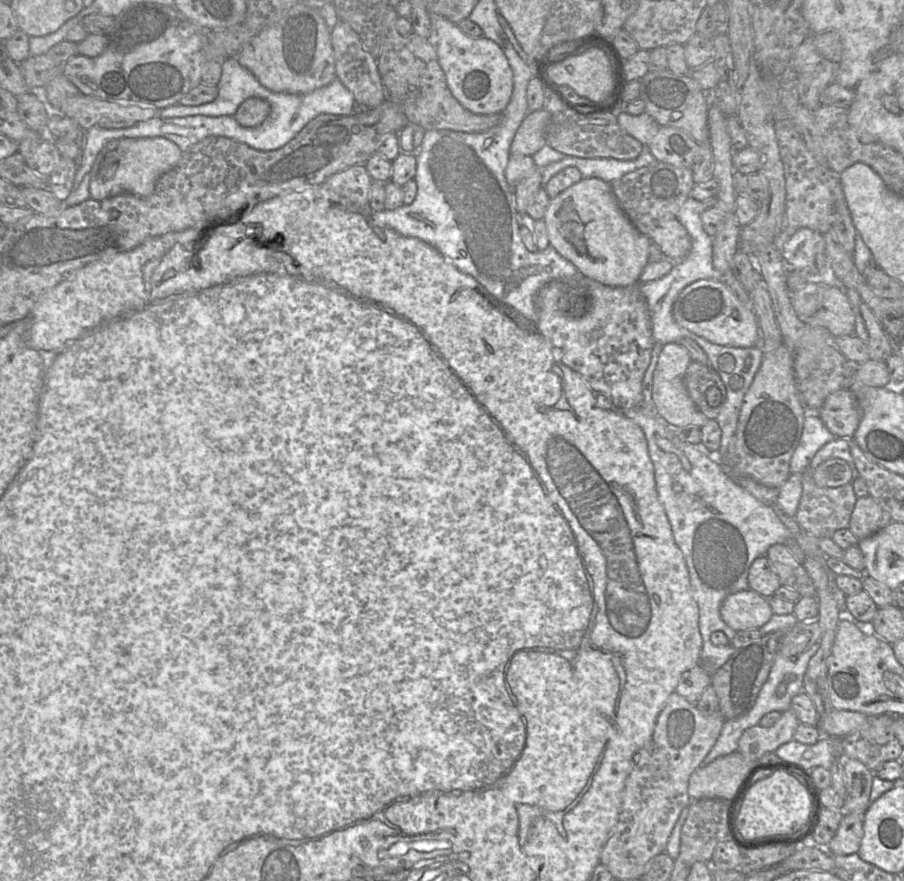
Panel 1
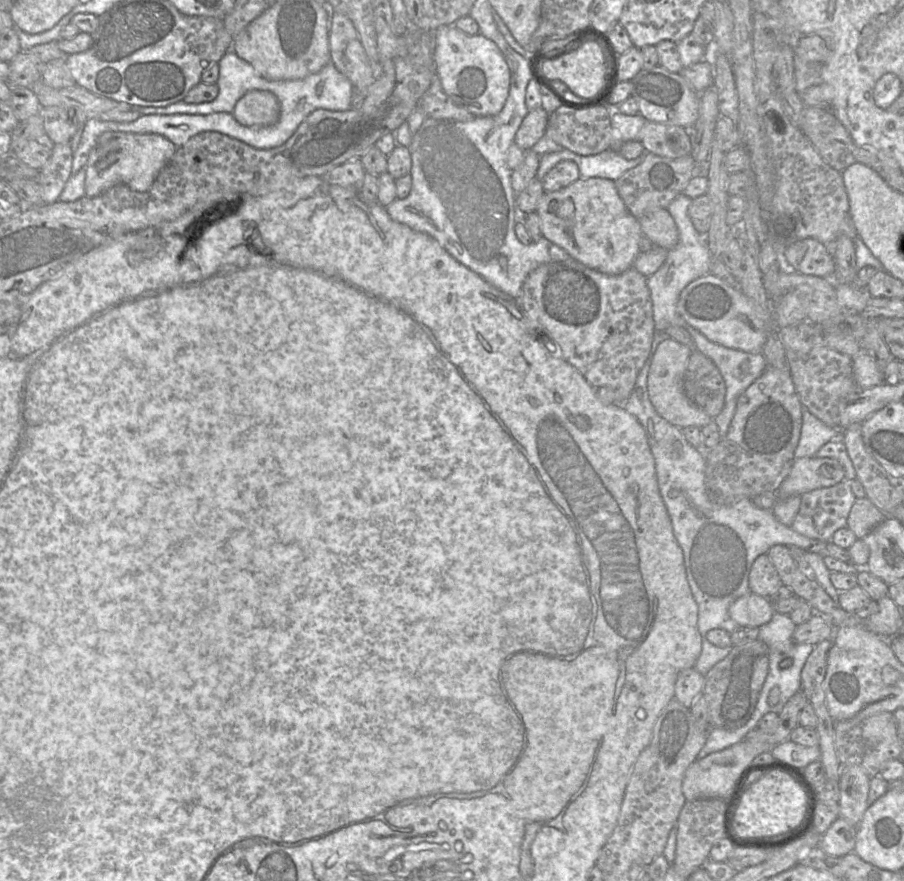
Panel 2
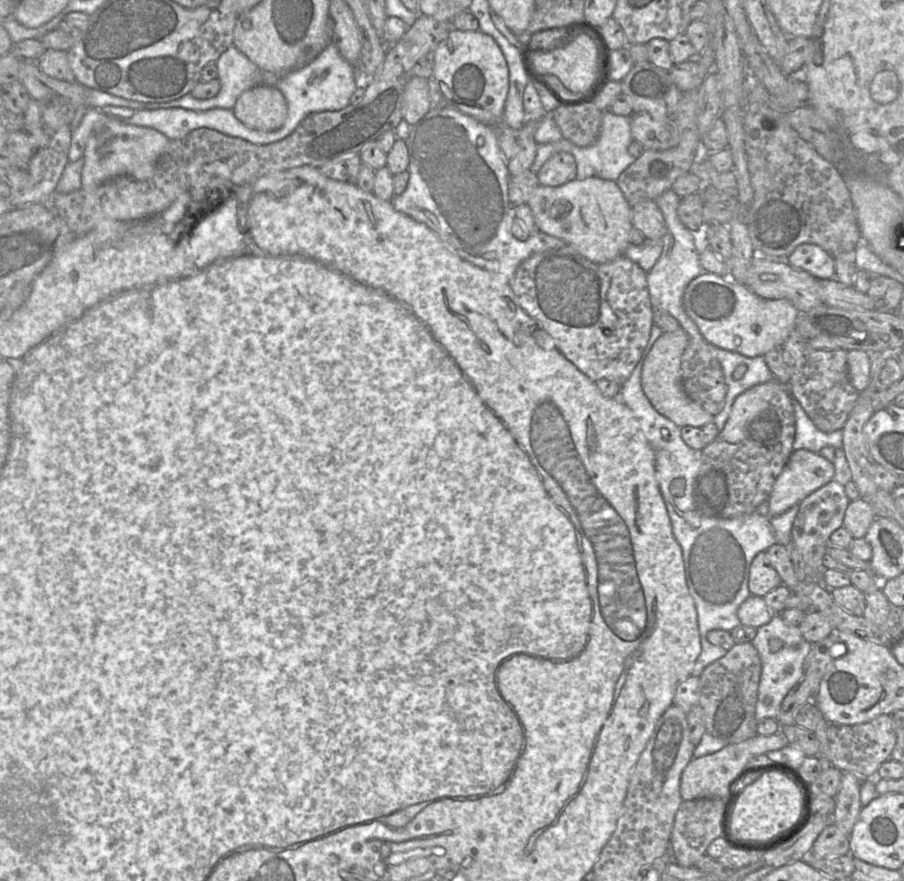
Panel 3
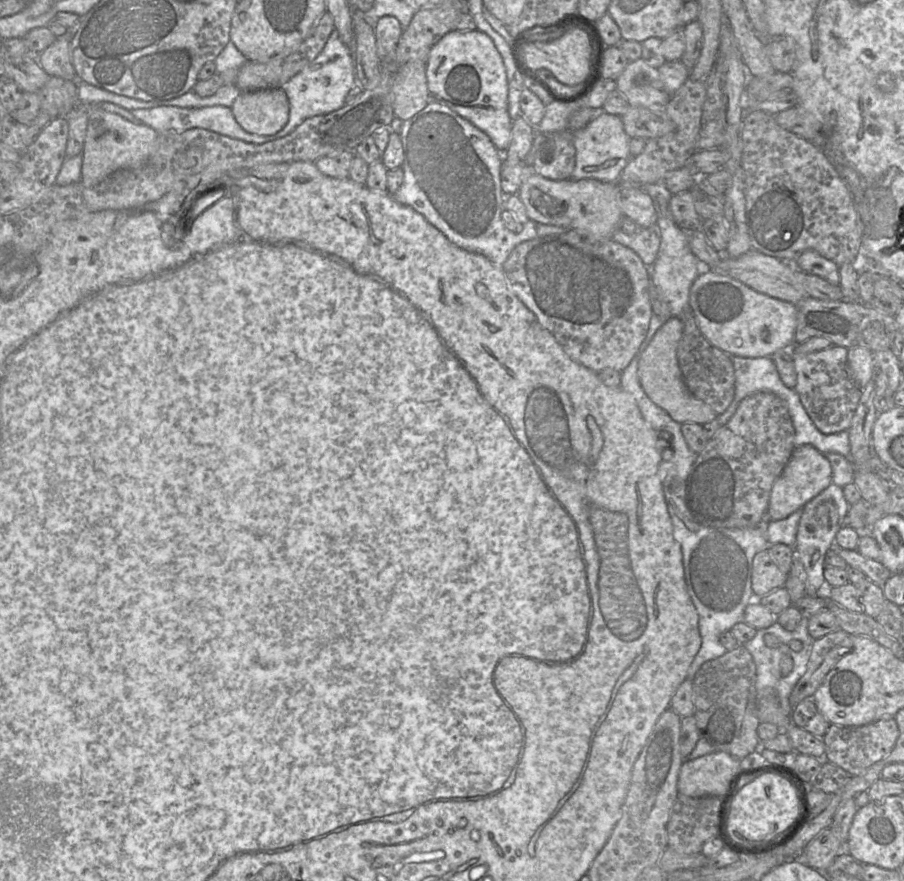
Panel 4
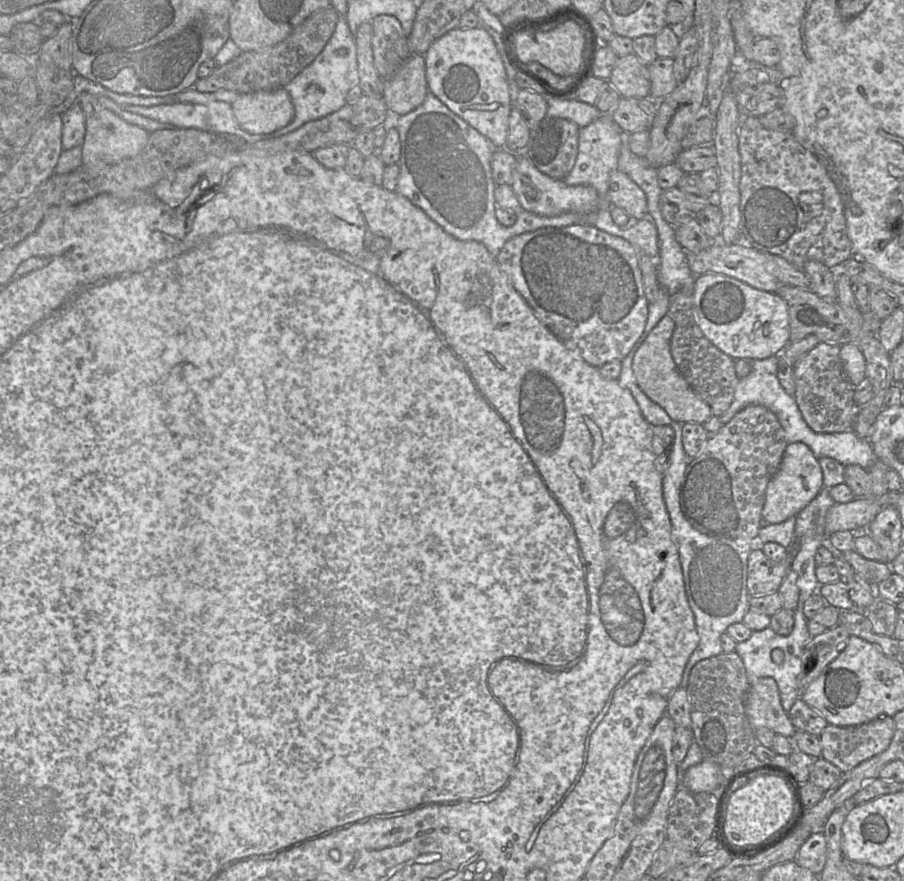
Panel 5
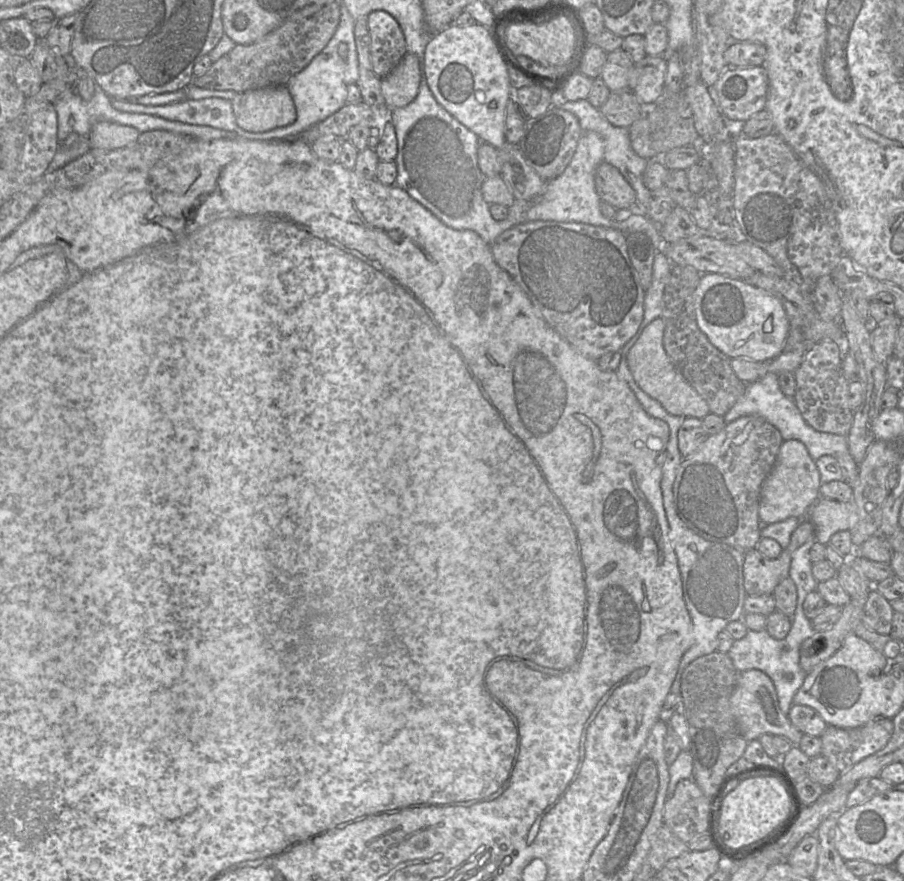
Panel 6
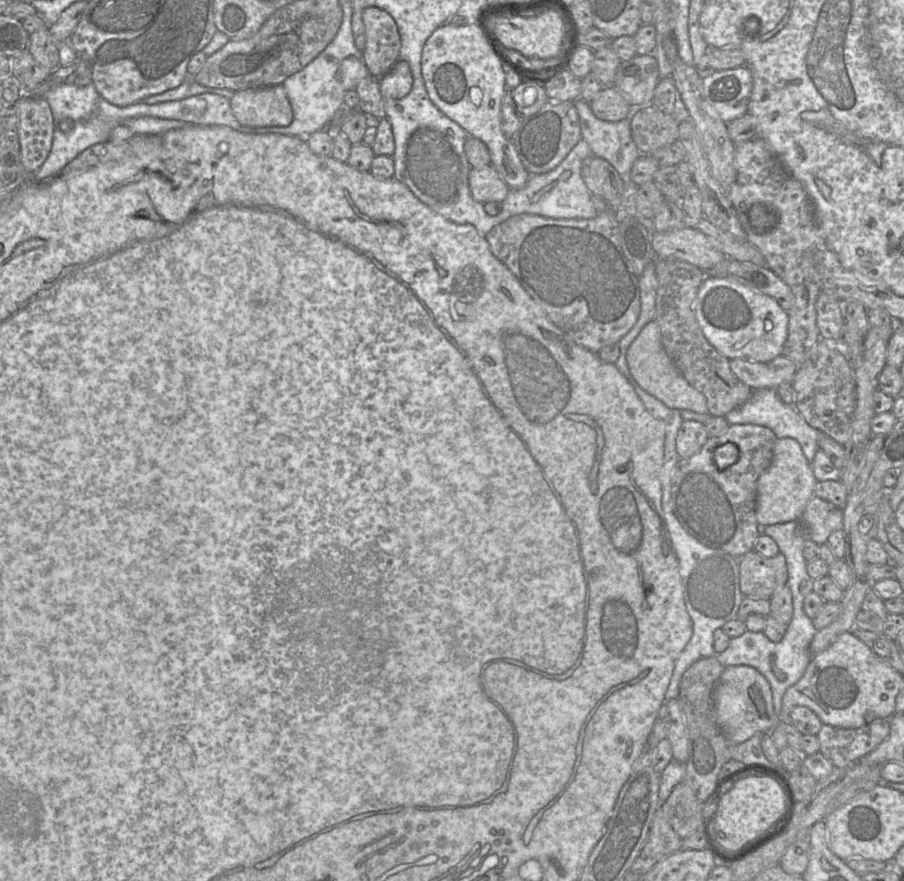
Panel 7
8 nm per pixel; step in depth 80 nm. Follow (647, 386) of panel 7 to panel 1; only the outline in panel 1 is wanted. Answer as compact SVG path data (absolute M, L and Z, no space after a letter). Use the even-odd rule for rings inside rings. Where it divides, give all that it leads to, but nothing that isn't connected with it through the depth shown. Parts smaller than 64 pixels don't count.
M680 343L665 344L653 374L652 399L656 412L675 429L686 426L703 427L709 420L694 405L685 387L684 377L691 361L688 350Z

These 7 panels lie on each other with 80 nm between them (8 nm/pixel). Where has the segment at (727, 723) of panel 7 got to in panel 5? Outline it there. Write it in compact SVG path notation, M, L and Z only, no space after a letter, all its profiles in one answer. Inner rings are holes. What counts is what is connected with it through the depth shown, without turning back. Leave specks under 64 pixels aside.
M772 677L751 681L745 712L755 730L764 727L788 738L792 738L797 731L782 707L779 688Z

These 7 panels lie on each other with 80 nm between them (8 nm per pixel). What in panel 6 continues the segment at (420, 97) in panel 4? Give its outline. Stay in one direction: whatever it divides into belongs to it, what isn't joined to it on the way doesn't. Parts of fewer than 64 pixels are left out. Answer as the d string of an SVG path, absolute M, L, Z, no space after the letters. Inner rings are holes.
M407 53L398 65L381 79L381 93L390 109L405 107L417 96L421 69L416 55Z

